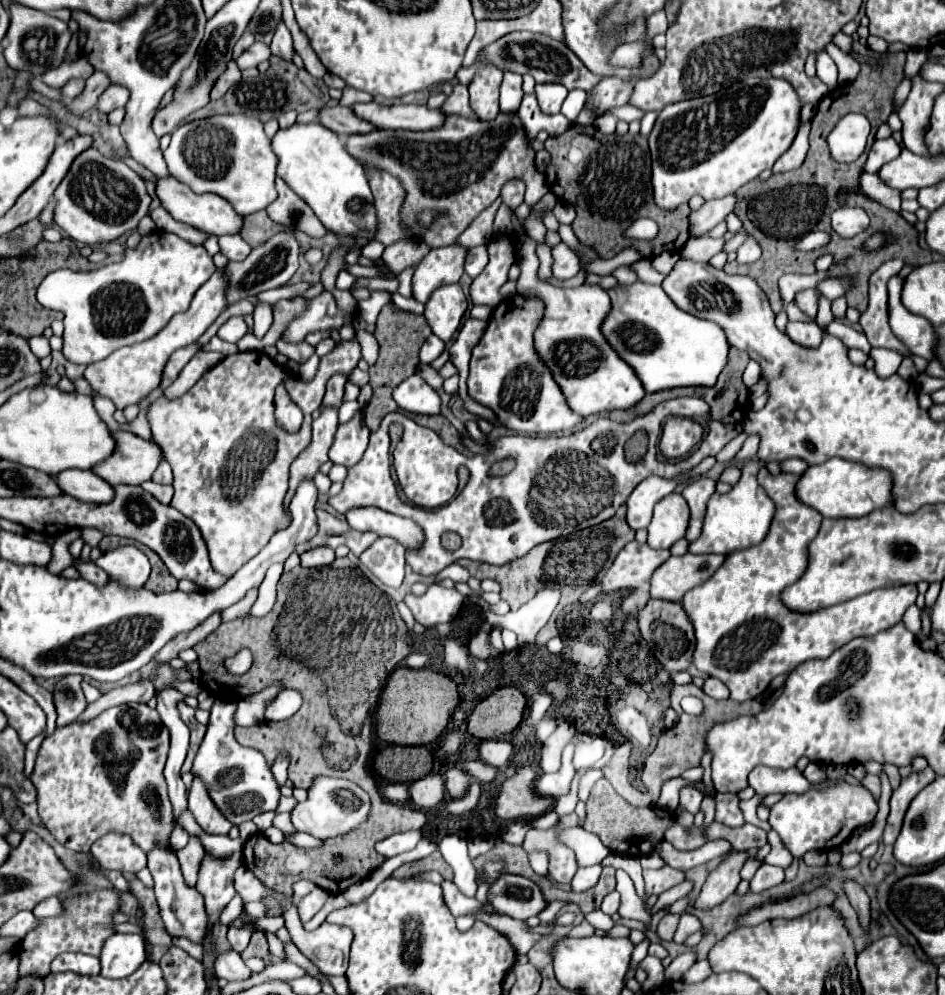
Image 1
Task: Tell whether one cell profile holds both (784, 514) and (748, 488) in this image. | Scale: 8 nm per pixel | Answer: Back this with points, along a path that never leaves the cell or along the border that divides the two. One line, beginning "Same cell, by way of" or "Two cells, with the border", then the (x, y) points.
Two cells, with the border (740, 550), (760, 544), (765, 539), (767, 532), (769, 532), (771, 522), (773, 521), (775, 505), (757, 480), (760, 471), (767, 467)

